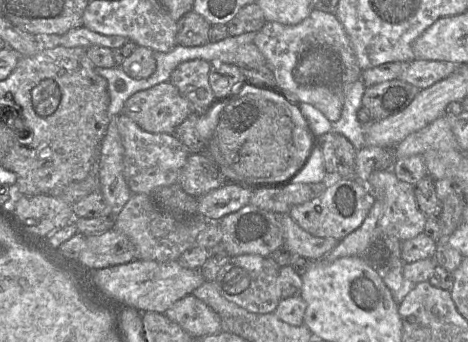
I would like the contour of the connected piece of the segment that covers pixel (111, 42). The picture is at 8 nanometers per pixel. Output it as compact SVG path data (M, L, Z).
M85 26L71 29L63 35L37 36L41 40L41 50L43 48L53 48L56 46L64 47L83 47L92 46L118 49L124 46L129 40L122 36L106 36L94 32Z

